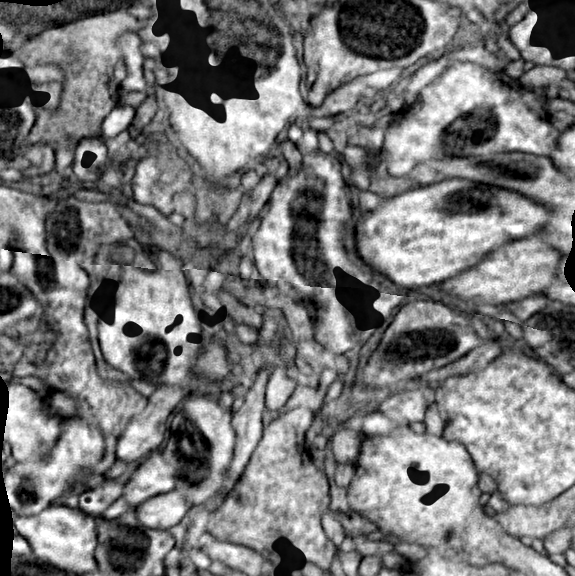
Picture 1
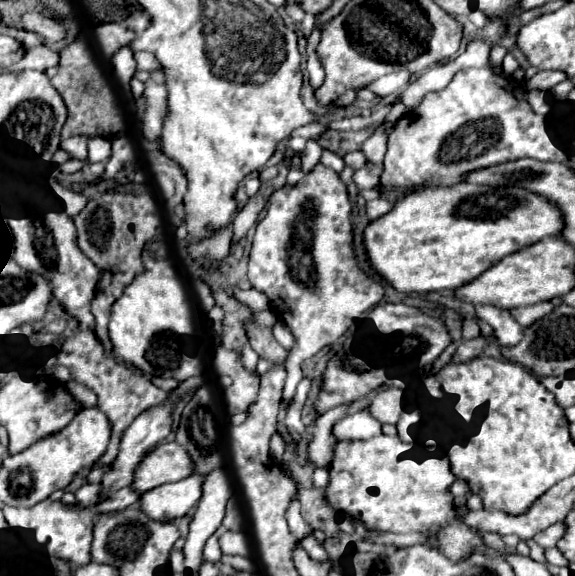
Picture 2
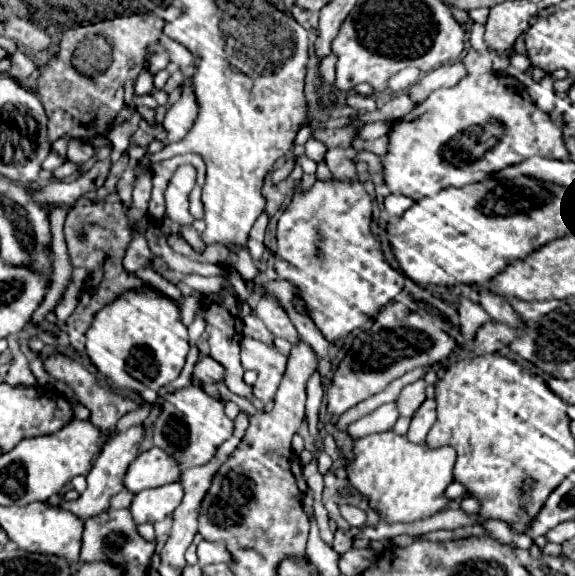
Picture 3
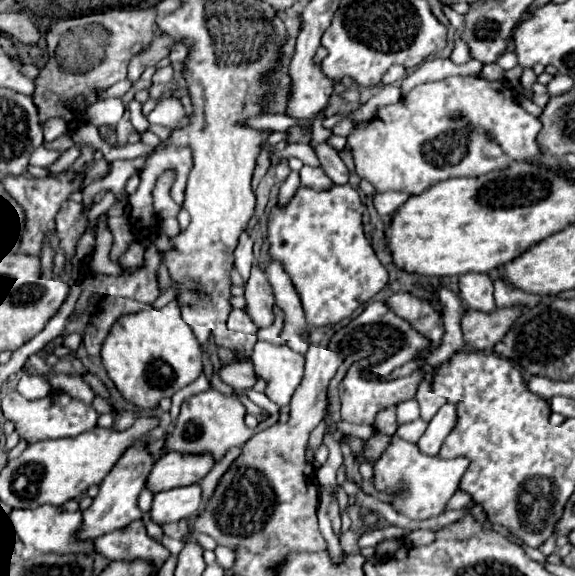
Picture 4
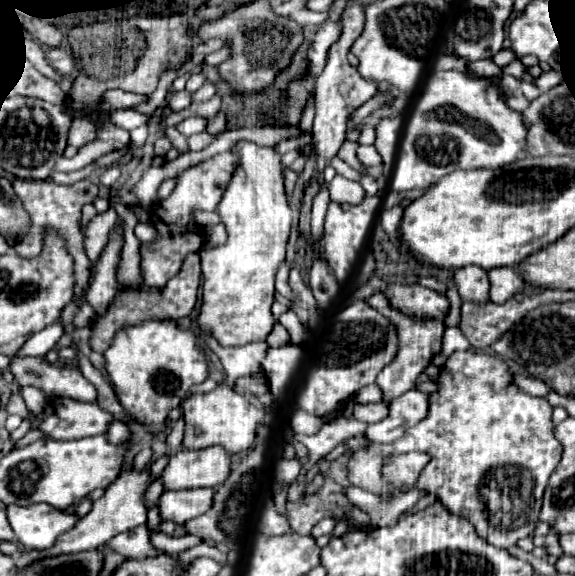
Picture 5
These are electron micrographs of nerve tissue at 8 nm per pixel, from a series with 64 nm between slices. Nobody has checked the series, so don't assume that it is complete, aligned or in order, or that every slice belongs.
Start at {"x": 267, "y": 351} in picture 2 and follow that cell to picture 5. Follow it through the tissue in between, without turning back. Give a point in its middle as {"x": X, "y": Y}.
{"x": 305, "y": 306}

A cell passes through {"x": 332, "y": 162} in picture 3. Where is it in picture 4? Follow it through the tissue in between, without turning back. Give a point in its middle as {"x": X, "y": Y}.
{"x": 332, "y": 164}

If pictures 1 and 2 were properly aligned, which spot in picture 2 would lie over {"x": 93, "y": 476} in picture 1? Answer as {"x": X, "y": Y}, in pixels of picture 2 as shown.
{"x": 92, "y": 469}

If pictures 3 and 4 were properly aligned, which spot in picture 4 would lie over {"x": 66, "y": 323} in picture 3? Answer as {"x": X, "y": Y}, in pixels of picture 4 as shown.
{"x": 81, "y": 327}

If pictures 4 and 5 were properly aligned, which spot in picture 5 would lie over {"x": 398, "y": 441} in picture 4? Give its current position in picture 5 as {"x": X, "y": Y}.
{"x": 356, "y": 427}

